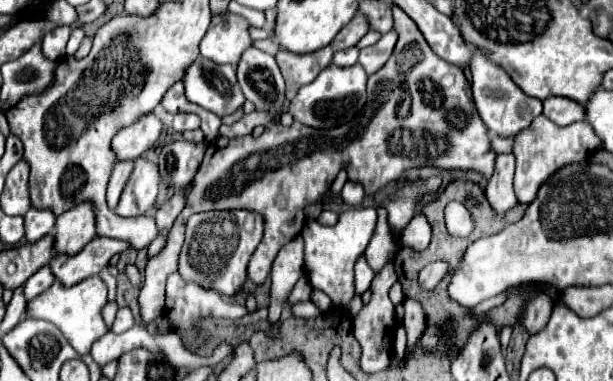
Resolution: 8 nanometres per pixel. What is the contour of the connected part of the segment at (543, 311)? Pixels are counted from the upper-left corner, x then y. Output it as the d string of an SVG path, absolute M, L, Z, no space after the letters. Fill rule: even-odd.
M544 293L536 295L532 299L532 303L526 307L524 311L524 317L522 317L522 325L526 327L526 331L530 335L536 335L540 333L546 325L548 325L548 319L550 319L550 313L552 313L552 299L546 297Z

